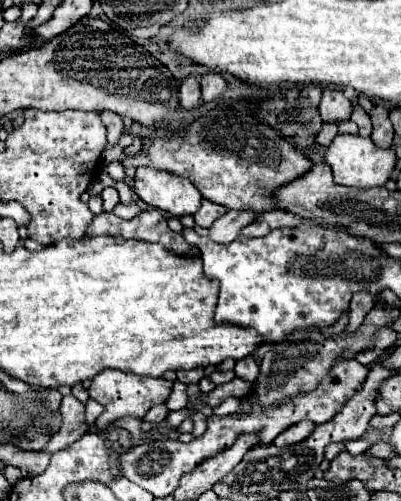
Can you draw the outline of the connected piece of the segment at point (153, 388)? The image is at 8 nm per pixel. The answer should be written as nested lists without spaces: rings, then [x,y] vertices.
[[[106,369],[92,379],[92,385],[88,389],[90,399],[104,405],[104,413],[96,419],[94,427],[104,431],[108,427],[112,427],[122,417],[136,417],[136,419],[142,421],[152,405],[168,399],[170,391],[172,391],[172,381],[166,381],[166,379],[134,379],[134,375],[130,375],[130,373]]]

